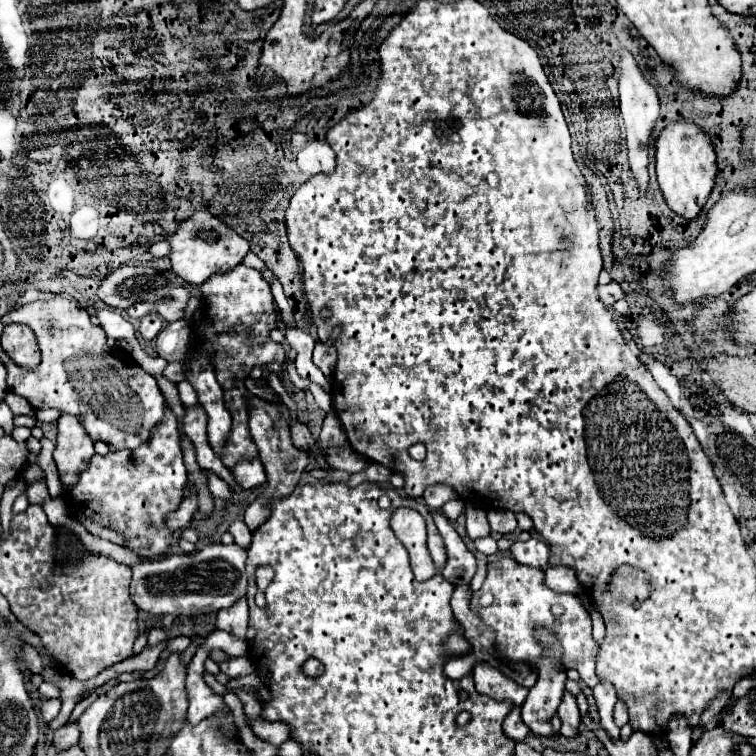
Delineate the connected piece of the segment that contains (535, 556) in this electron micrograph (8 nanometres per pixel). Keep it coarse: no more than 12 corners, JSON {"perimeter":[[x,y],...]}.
{"perimeter":[[537,539],[515,541],[511,555],[517,563],[545,569],[549,547]]}

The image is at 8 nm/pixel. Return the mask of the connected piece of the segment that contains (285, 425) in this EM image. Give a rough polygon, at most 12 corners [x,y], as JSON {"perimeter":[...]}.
{"perimeter":[[251,397],[249,429],[267,473],[247,507],[255,531],[299,485],[309,455],[291,443],[275,403]]}

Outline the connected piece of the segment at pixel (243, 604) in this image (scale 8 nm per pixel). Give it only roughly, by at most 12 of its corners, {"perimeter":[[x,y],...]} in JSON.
{"perimeter":[[247,599],[217,613],[217,629],[245,637]]}

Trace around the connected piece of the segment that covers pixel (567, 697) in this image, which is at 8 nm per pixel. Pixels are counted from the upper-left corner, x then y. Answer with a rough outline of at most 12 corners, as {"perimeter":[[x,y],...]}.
{"perimeter":[[565,691],[557,715],[563,735],[579,735],[581,715],[575,697]]}

